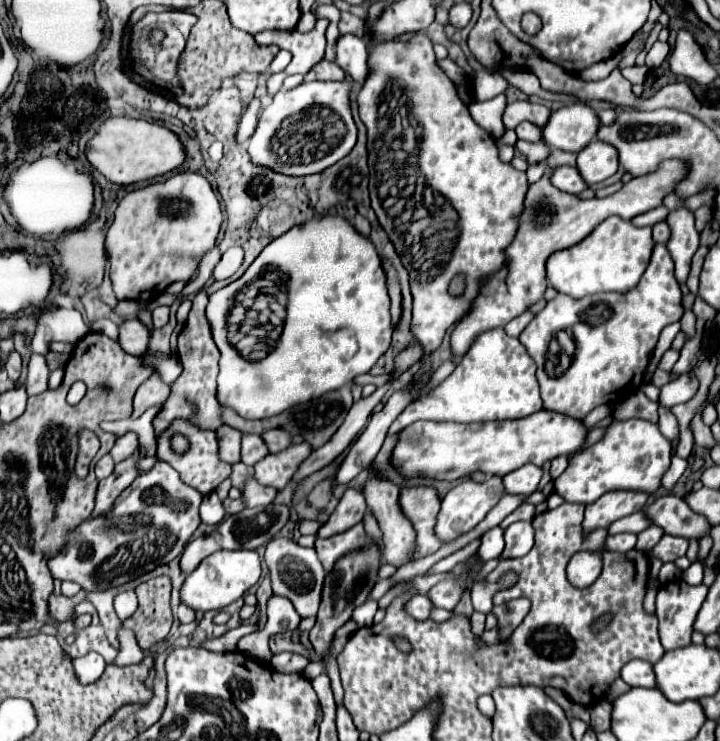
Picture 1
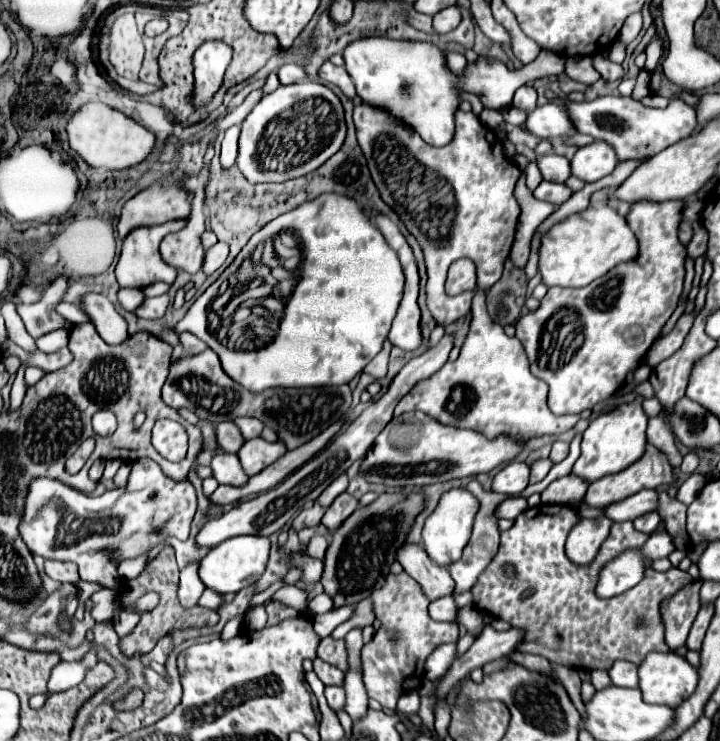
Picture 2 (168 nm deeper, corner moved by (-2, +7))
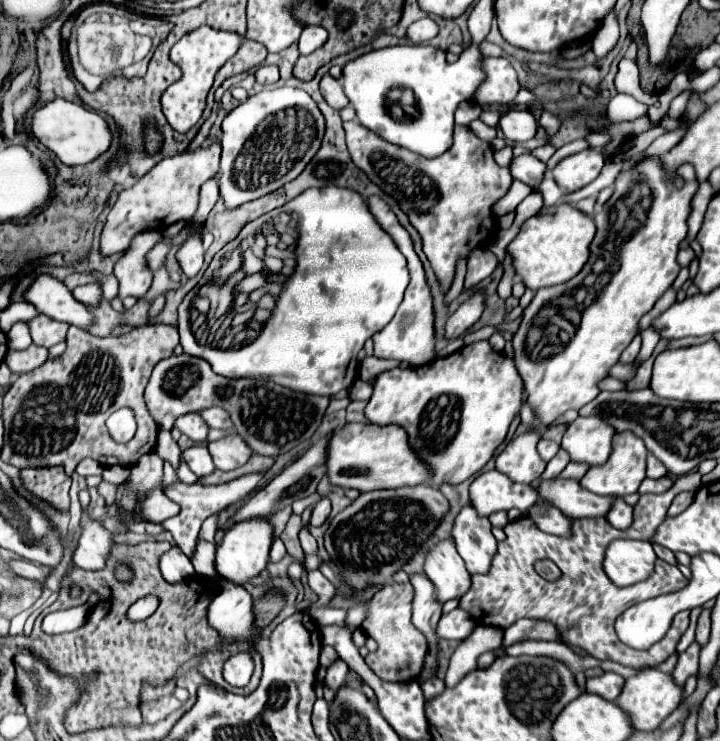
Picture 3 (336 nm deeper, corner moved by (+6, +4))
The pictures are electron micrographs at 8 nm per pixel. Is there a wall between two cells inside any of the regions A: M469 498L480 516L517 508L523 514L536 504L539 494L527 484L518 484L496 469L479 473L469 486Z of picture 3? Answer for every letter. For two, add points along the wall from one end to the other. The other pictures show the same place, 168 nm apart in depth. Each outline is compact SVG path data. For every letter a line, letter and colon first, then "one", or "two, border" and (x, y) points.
A: one

